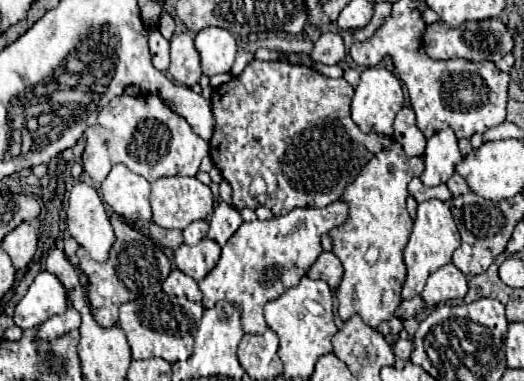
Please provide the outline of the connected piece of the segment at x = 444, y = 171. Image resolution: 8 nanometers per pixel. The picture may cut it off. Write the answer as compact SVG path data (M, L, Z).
M448 127L448 129L434 133L428 139L428 145L426 145L426 151L424 151L426 169L420 175L422 183L426 187L446 183L448 177L454 173L454 167L460 159L462 159L462 153L458 149L454 131L450 131L450 127Z

